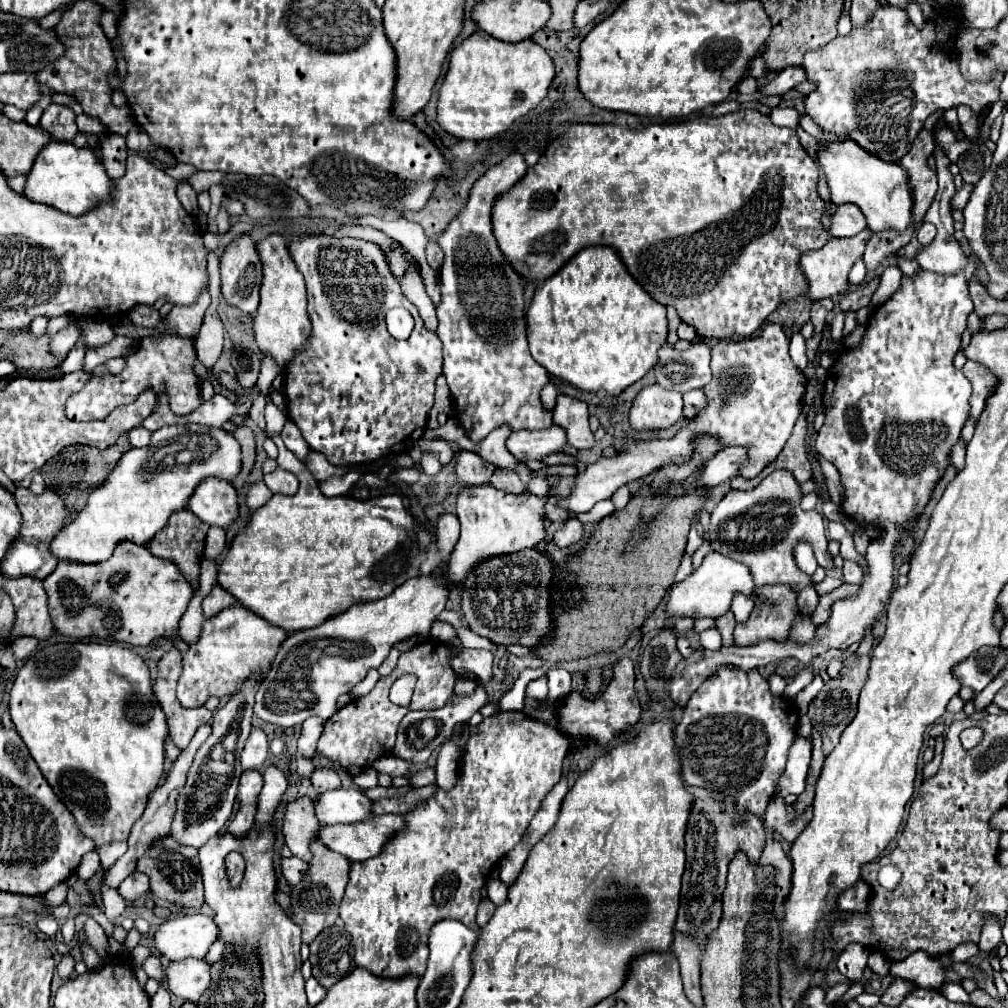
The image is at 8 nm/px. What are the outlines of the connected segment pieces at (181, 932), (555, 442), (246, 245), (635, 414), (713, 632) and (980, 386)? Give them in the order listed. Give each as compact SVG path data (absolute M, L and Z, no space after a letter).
M178 915L160 925L154 935L156 949L168 961L182 961L186 957L204 959L210 945L218 941L220 929L208 915Z
M556 425L544 431L526 431L526 429L514 431L506 441L508 451L520 461L544 459L552 453L562 451L566 445L568 445L566 431Z
M238 235L226 245L220 259L222 295L226 303L254 315L260 303L262 261L258 257L256 241L248 235Z
M658 383L644 387L630 409L630 425L638 433L670 429L684 419L684 401L678 391L666 391Z
M710 628L700 633L700 643L712 651L719 651L722 646L722 637L717 628Z
M968 361L964 367L962 367L962 373L972 381L972 399L970 399L970 419L978 419L982 409L984 409L984 401L986 401L986 395L990 393L990 387L994 385L994 377L990 375L990 371L986 371L986 367L982 367L980 363L974 363L974 361Z

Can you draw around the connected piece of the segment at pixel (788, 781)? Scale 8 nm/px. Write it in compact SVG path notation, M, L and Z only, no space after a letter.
M798 735L794 745L788 751L788 765L786 771L780 775L778 779L778 795L786 797L788 793L800 795L804 791L804 781L806 781L806 773L810 767L810 757L812 757L812 743Z

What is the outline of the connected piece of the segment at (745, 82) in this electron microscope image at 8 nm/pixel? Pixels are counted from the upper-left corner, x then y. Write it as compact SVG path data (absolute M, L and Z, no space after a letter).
M747 76L740 81L737 91L742 94L758 94L757 81L752 76Z

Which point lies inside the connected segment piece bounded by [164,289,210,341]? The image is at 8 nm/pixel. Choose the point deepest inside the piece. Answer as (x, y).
(187, 321)

